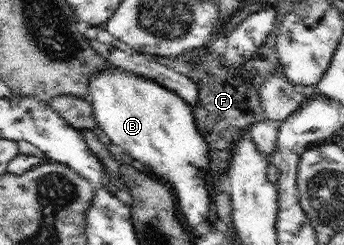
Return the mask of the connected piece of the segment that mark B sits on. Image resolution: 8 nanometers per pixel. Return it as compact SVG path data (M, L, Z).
M116 65L90 77L88 100L93 106L95 123L105 136L132 158L143 162L148 172L174 190L179 209L191 229L203 227L213 200L209 185L209 144L195 125L191 106L157 81Z

